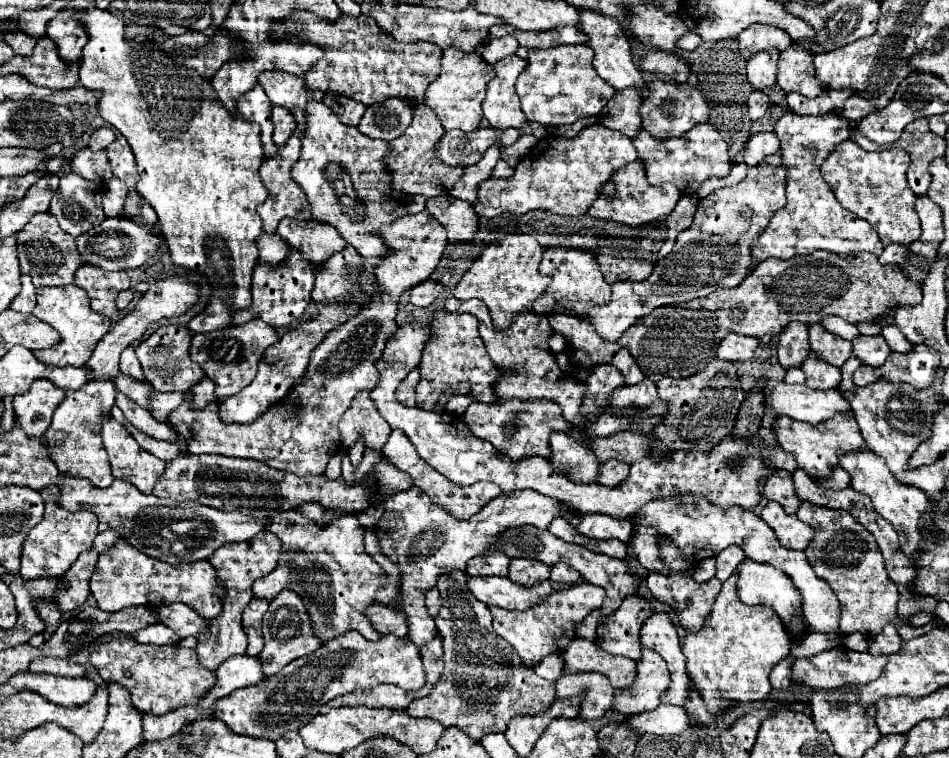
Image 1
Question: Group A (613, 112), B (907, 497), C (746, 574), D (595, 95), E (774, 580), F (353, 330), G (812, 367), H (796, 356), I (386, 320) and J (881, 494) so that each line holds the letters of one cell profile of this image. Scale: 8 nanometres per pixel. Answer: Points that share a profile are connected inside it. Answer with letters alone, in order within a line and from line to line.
A
B J
C E
D
F I
G
H

